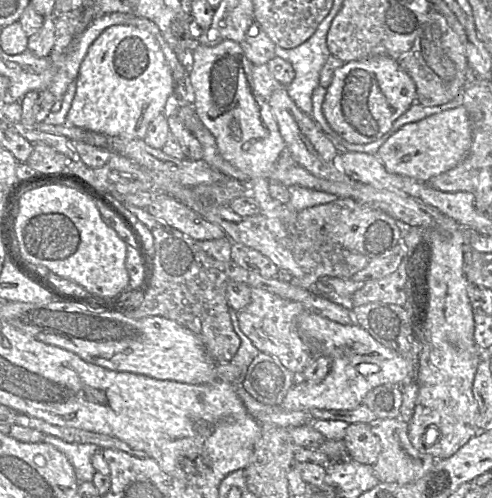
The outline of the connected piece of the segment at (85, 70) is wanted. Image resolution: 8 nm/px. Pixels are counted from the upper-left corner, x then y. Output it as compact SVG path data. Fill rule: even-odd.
M112 25L91 44L81 63L66 123L108 137L143 140L149 124L175 104L175 91L172 71L154 35L133 25Z

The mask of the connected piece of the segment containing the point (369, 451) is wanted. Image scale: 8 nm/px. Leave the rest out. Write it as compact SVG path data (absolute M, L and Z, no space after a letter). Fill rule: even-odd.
M352 423L343 438L348 458L361 464L374 465L381 452L379 438L367 423Z

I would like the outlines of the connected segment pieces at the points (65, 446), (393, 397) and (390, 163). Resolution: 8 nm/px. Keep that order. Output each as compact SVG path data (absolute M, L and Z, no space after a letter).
M45 435L41 442L53 445L68 458L79 482L92 482L96 470L91 459L100 450L97 445L69 443L52 435Z
M383 384L370 390L362 401L379 419L399 418L403 386Z
M458 106L428 116L418 122L403 125L381 146L377 152L377 157L390 173L429 183L434 177L461 163L470 151L472 140L472 127L468 112L464 106Z

